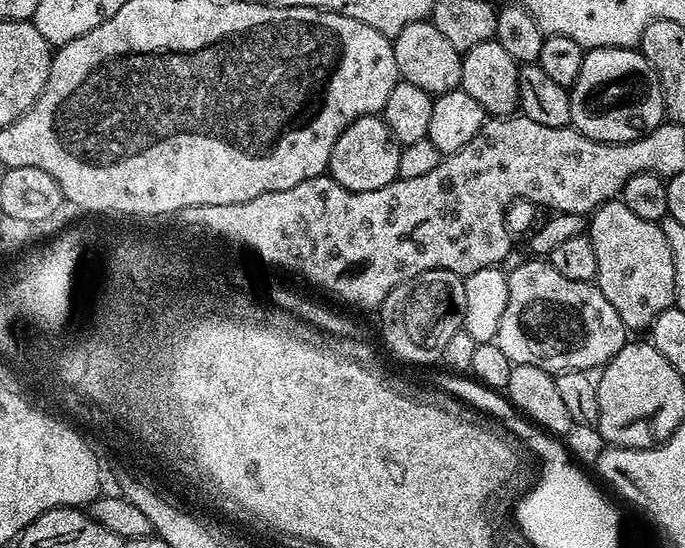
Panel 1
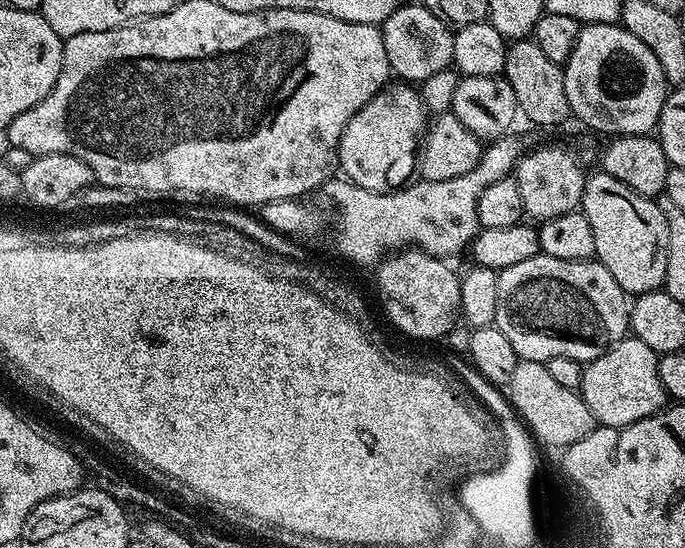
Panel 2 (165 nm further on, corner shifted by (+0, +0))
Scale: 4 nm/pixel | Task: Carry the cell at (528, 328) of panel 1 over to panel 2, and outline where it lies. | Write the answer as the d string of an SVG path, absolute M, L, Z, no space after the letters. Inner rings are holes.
M541 254L499 269L496 277L498 310L494 327L506 334L520 360L574 358L587 362L629 335L629 297L614 282L614 274L595 258L567 260Z

